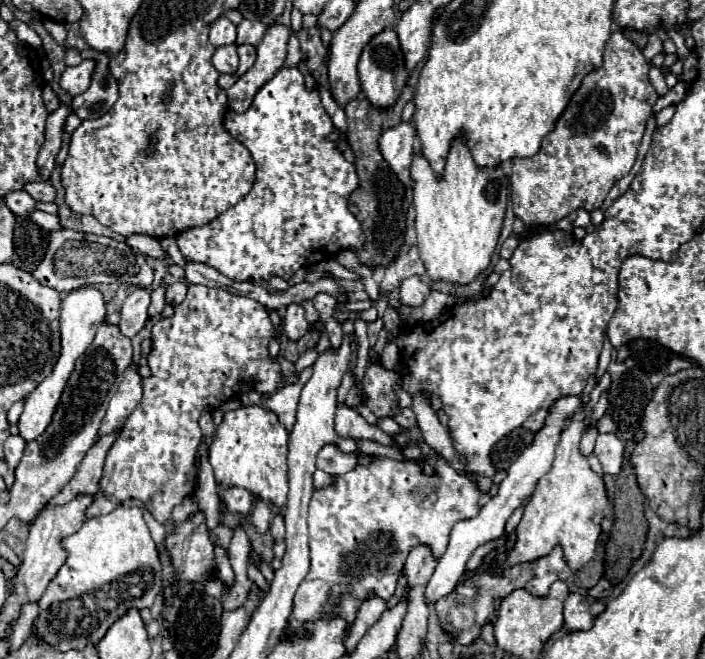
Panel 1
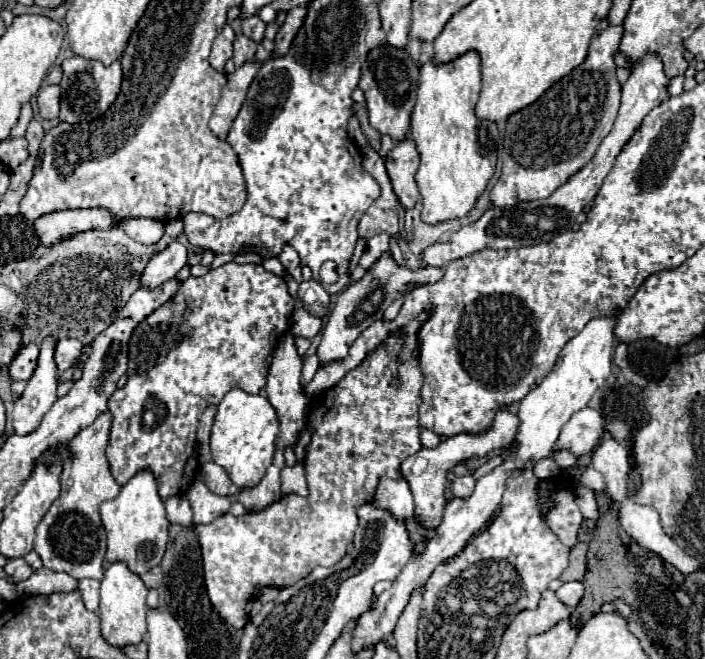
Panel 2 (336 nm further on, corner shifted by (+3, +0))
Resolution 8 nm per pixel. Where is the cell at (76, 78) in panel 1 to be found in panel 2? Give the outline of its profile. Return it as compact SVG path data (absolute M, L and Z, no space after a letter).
M44 86L36 98L36 106L38 106L40 116L44 120L58 118L58 112L60 112L58 102L60 102L60 88L58 86Z

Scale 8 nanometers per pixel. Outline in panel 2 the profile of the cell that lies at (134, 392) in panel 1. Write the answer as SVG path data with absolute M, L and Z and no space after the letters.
M100 414L88 428L80 430L78 436L70 442L74 460L64 466L62 472L62 494L44 514L42 522L36 528L34 550L40 552L40 558L46 568L56 572L66 572L74 578L96 578L104 576L104 554L106 554L106 536L104 526L100 524L100 504L118 496L120 486L110 472L106 460L106 446L110 434L112 414Z

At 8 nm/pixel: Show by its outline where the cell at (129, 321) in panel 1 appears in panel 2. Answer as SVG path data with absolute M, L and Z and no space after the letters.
M170 242L164 250L156 252L152 256L152 260L148 262L144 274L142 274L142 286L148 288L156 288L160 286L164 280L174 278L178 274L178 270L188 262L188 250L184 244L180 242Z

